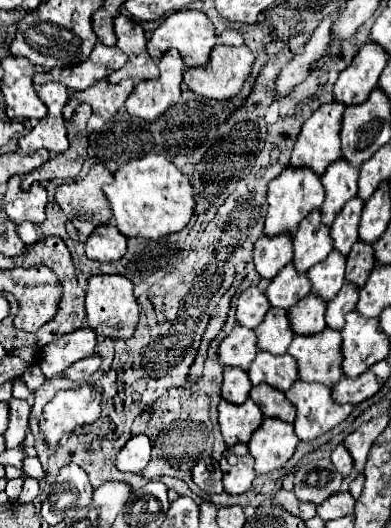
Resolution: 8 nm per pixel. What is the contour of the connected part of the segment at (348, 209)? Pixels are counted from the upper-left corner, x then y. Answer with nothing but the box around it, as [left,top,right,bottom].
[330,197,364,255]

